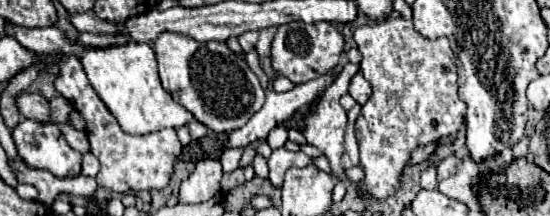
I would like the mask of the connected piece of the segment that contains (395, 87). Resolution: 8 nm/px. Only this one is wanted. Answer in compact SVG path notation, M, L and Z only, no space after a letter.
M398 16L386 18L374 26L356 28L354 40L362 54L360 72L372 86L372 96L362 106L360 116L354 124L360 144L360 168L364 170L360 190L370 200L386 200L402 186L402 170L408 166L412 150L440 142L442 138L448 138L462 128L466 116L466 102L458 98L456 56L448 44L448 38L428 40L414 30L412 20Z

